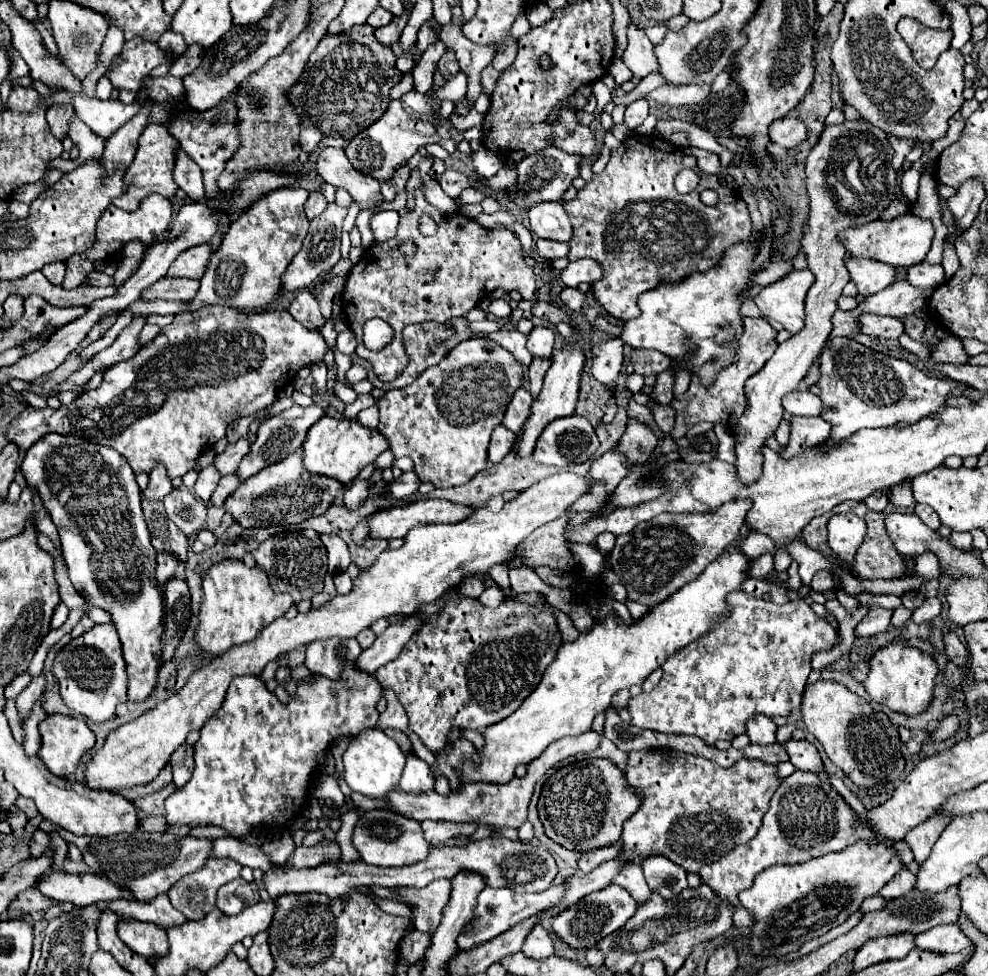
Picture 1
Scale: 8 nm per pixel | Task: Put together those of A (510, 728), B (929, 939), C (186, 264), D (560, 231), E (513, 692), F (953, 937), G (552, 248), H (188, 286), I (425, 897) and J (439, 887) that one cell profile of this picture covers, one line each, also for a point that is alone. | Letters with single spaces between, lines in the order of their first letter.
A
B F
C
D
E
G
H
I J

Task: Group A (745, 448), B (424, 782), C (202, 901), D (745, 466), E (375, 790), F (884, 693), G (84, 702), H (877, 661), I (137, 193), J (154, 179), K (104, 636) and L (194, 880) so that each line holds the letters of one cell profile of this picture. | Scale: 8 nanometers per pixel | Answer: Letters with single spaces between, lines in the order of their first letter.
A D
B
C L
E
F H
G K
I J

